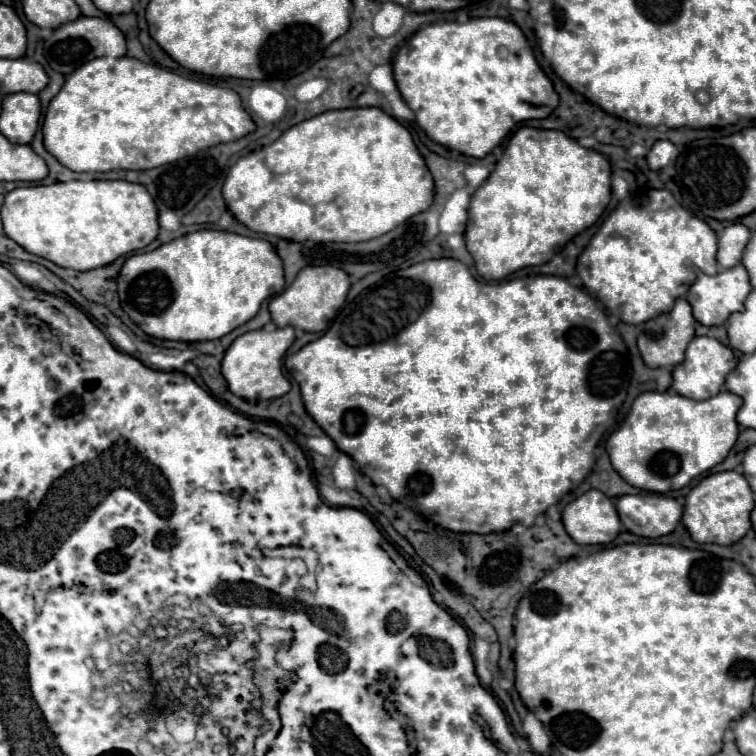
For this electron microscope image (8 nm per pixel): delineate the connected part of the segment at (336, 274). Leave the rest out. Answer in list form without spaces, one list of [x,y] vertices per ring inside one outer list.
[[[306,266],[298,272],[296,280],[278,296],[270,300],[270,314],[276,326],[294,326],[306,332],[324,332],[336,312],[342,308],[350,290],[350,278],[336,266]]]

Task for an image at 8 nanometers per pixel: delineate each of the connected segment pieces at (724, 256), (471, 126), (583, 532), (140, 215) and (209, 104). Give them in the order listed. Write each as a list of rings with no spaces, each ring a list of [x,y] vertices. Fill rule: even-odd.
[[[744,224],[728,226],[718,238],[718,264],[722,268],[732,268],[740,264],[750,236],[752,232]]]
[[[472,18],[466,24],[438,22],[424,26],[398,48],[392,70],[404,102],[412,108],[424,132],[434,142],[472,158],[484,158],[520,122],[548,118],[558,106],[558,94],[538,66],[522,30],[504,18]]]
[[[588,490],[572,500],[562,512],[562,522],[578,544],[610,544],[622,528],[612,500],[600,490]]]
[[[94,180],[94,182],[56,182],[50,186],[26,186],[6,194],[2,206],[4,232],[26,252],[46,258],[62,268],[94,270],[112,264],[116,258],[146,248],[158,236],[158,214],[152,196],[142,184],[124,180]]]
[[[130,56],[96,58],[72,72],[62,90],[52,98],[42,124],[44,146],[72,172],[150,170],[186,156],[194,156],[200,150],[240,140],[256,130],[254,120],[242,108],[242,100],[234,90],[198,84],[206,82],[178,76],[166,68],[146,64]]]

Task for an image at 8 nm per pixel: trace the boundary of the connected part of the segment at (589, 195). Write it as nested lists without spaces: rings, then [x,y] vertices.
[[[528,126],[518,128],[490,178],[472,194],[464,236],[478,274],[484,280],[502,280],[520,268],[548,262],[574,236],[598,222],[610,202],[610,176],[610,164],[600,152],[582,148],[564,132]]]

